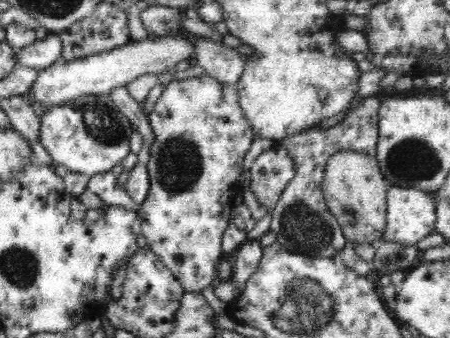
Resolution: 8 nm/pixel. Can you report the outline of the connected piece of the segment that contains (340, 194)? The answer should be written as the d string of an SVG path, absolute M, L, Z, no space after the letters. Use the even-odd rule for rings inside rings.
M351 149L334 152L327 159L324 177L320 182L320 191L328 211L338 220L347 240L374 246L381 241L386 225L388 189L376 157Z

